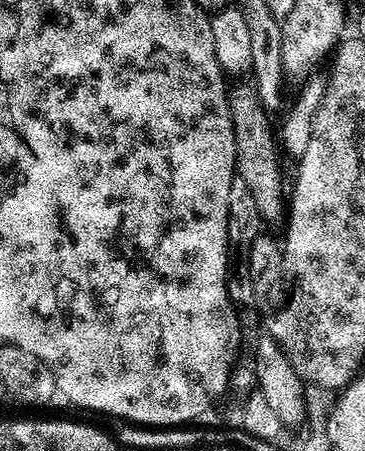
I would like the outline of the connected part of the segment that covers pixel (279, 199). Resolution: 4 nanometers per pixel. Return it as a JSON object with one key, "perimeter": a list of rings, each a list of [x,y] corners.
{"perimeter":[[[252,83],[237,84],[228,89],[229,113],[231,114],[232,134],[235,137],[236,166],[238,179],[245,181],[254,195],[262,219],[275,218],[285,210],[285,193],[281,182],[281,172],[277,160],[277,142],[271,132],[268,113],[257,96]]]}

